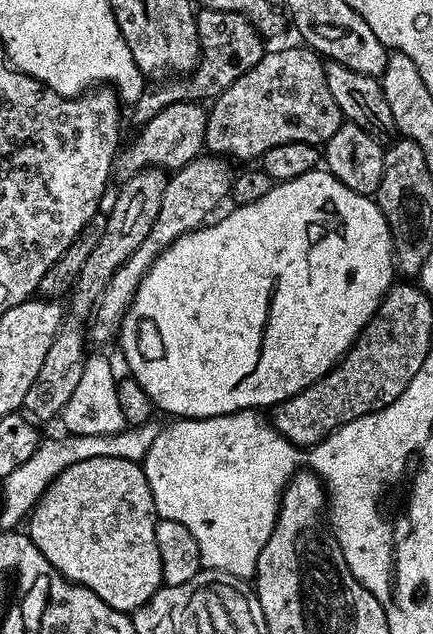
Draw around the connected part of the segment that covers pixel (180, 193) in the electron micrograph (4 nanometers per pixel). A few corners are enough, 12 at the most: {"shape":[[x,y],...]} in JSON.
{"shape":[[224,159],[168,177],[153,227],[126,259],[133,276],[202,227],[229,195]]}

